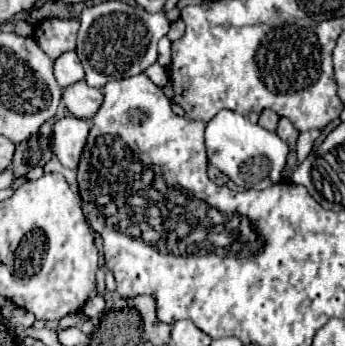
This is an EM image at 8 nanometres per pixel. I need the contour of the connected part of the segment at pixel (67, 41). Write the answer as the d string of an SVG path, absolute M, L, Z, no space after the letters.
M50 16L34 28L34 40L50 56L50 60L54 60L58 58L58 54L76 48L78 26L80 26L78 18Z

